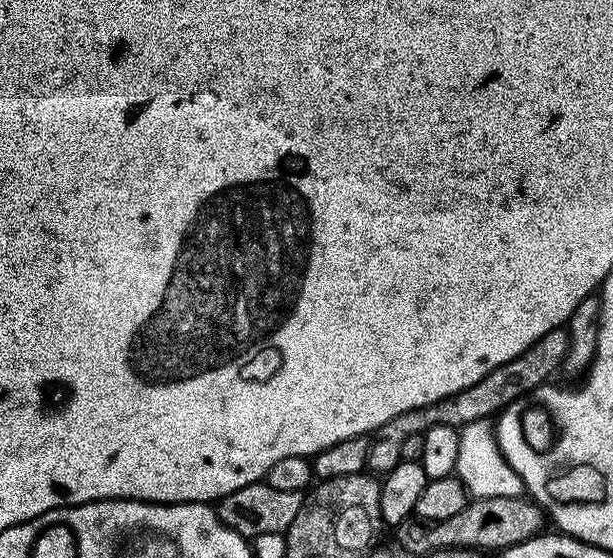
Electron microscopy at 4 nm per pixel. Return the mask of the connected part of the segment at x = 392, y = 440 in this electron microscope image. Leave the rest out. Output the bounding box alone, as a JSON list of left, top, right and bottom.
[367,327,572,475]

